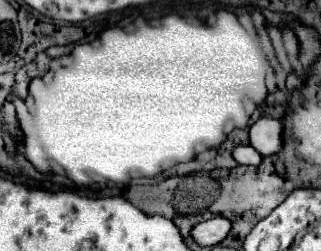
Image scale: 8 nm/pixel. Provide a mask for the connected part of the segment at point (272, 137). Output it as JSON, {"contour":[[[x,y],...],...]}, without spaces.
{"contour":[[[270,116],[258,118],[248,132],[250,144],[262,154],[262,156],[272,156],[282,150],[282,126],[280,120],[274,120]]]}

